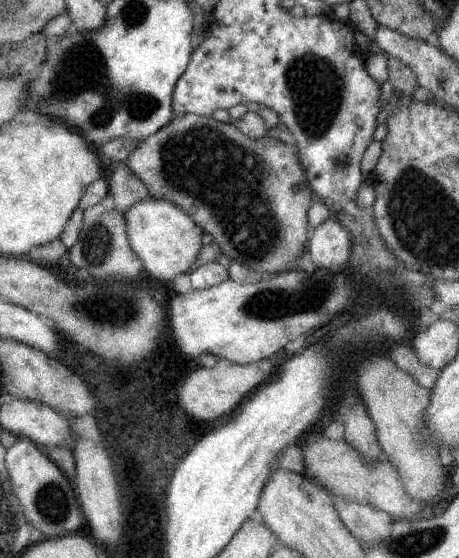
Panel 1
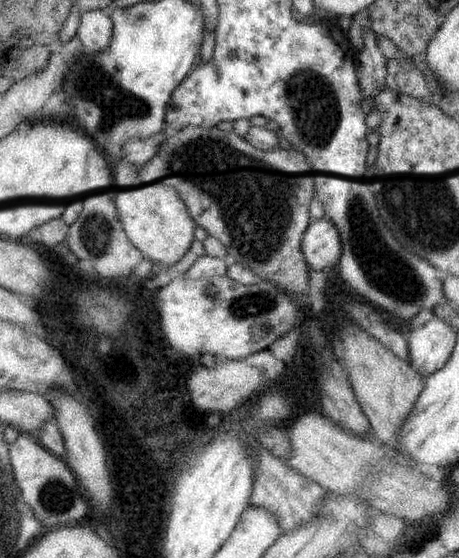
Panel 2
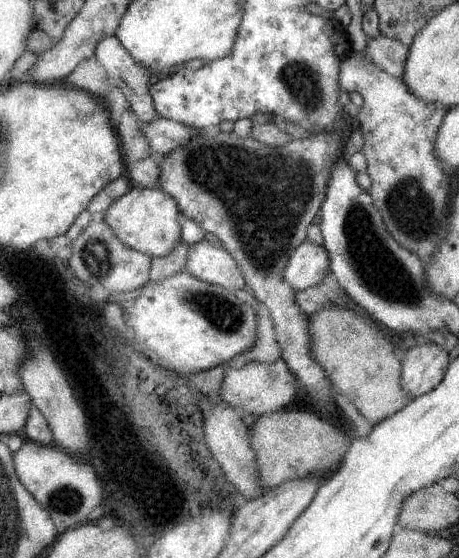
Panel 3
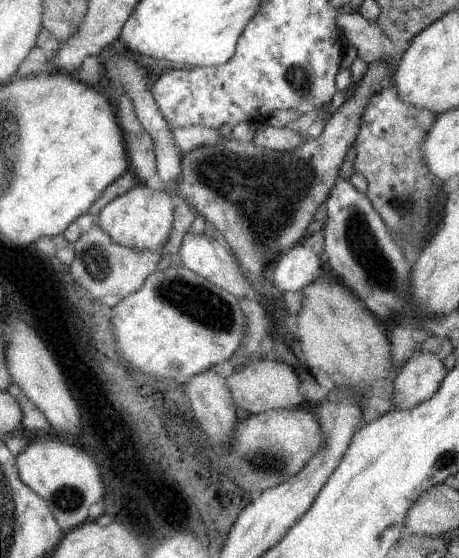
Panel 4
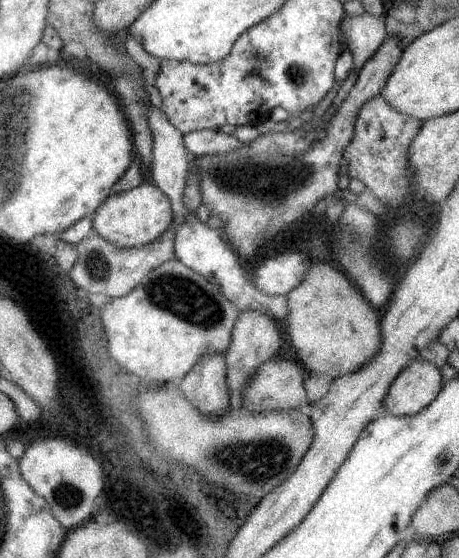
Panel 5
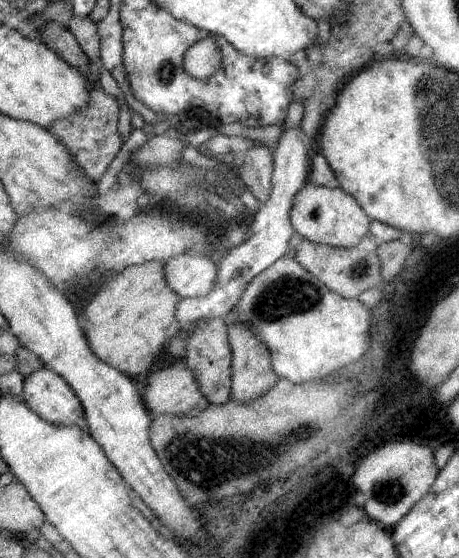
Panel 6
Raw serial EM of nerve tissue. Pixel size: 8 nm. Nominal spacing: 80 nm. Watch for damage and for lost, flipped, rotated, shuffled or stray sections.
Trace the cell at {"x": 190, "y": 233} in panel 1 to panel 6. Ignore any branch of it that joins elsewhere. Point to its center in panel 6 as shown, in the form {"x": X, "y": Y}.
{"x": 331, "y": 217}

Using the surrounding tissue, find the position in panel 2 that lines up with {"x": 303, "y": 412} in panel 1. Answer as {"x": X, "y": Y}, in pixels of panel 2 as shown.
{"x": 302, "y": 405}

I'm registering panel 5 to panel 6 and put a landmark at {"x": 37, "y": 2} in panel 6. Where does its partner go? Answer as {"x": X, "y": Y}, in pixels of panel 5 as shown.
{"x": 421, "y": 2}

